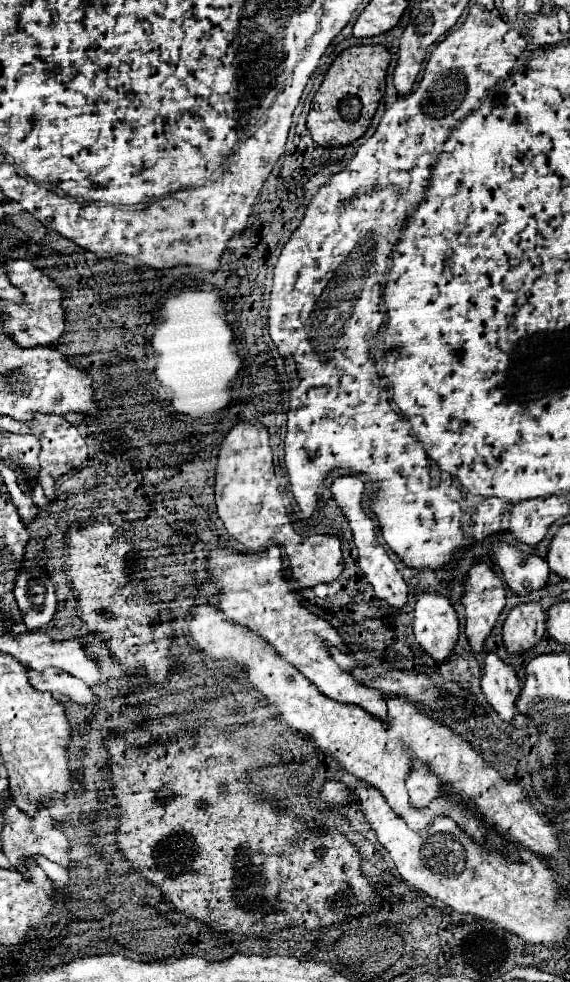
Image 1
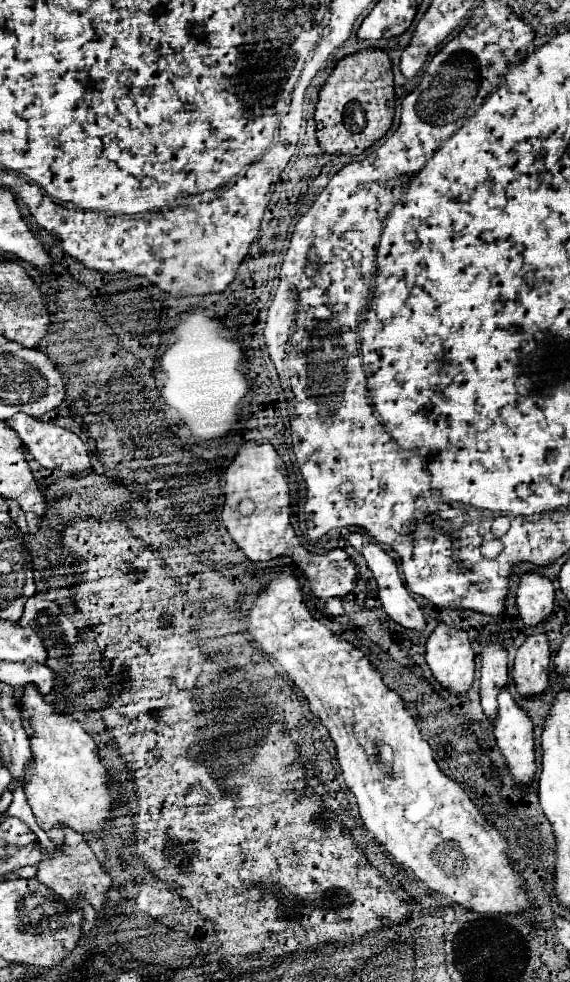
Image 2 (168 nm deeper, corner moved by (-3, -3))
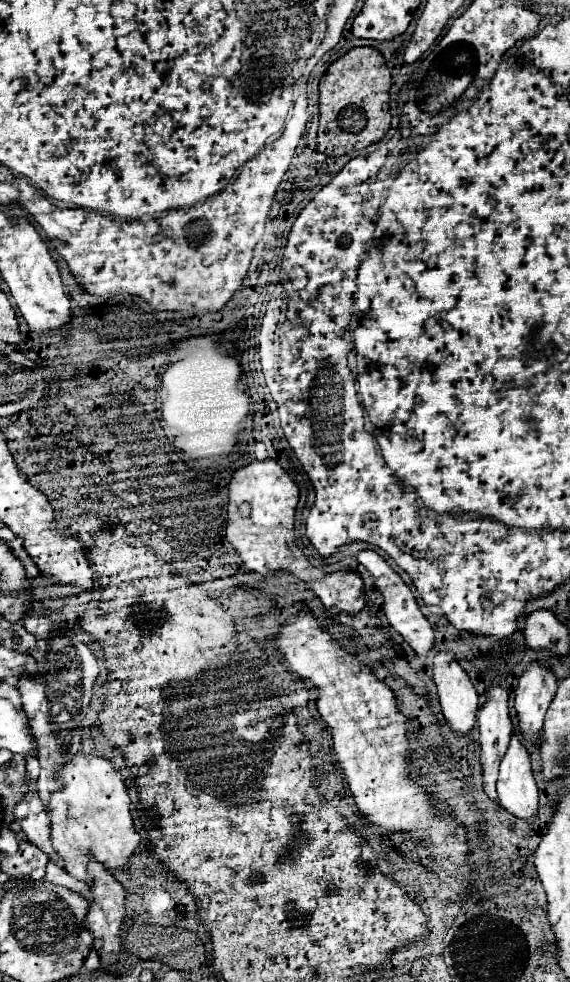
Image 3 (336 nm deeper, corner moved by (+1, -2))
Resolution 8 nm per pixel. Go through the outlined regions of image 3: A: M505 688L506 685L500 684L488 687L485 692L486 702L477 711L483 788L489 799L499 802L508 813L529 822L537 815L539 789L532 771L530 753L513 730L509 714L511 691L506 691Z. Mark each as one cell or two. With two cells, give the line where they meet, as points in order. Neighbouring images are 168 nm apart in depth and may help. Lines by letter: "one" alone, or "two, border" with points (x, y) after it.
A: two, border (513, 730), (509, 736), (505, 752), (498, 763), (498, 772), (495, 780), (497, 800)

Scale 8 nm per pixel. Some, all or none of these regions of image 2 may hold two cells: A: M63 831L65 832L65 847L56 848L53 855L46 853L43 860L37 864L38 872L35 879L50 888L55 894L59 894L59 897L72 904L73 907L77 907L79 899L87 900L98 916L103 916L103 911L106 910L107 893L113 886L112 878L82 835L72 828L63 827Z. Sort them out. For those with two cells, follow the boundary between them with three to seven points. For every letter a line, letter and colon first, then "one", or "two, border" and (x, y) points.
A: one

